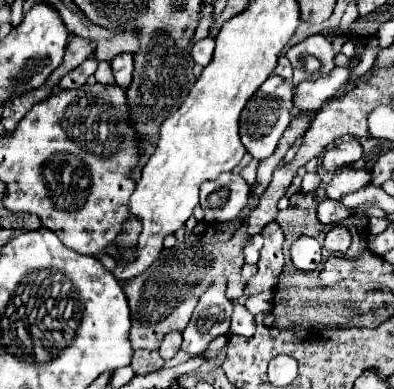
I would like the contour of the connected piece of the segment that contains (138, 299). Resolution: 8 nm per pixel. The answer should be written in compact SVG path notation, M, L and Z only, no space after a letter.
M232 238L226 244L212 242L204 244L200 240L186 240L182 244L176 244L174 248L162 250L158 260L152 264L152 268L146 268L140 276L124 282L124 292L130 304L132 314L132 330L130 330L130 342L132 348L146 348L146 350L158 350L162 338L168 332L184 330L190 322L190 316L200 300L200 296L210 288L208 280L214 280L216 276L224 276L228 280L226 296L230 300L240 298L244 292L244 282L240 278L240 268L244 264L240 238Z

